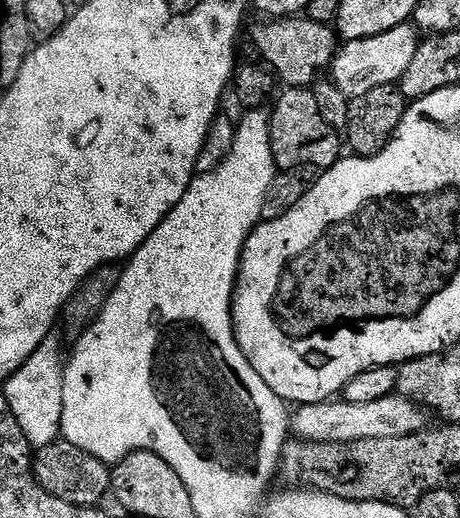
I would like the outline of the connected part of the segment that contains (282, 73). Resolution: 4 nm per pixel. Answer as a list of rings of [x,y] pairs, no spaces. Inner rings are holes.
[[[292,16],[278,20],[264,21],[264,26],[255,26],[251,30],[254,49],[275,69],[275,77],[284,87],[310,87],[331,66],[337,53],[337,34],[331,26],[321,24],[306,16]]]

